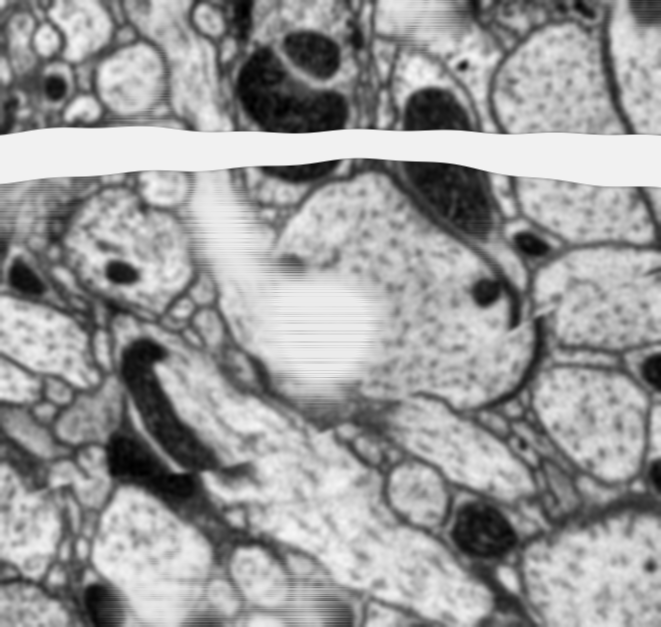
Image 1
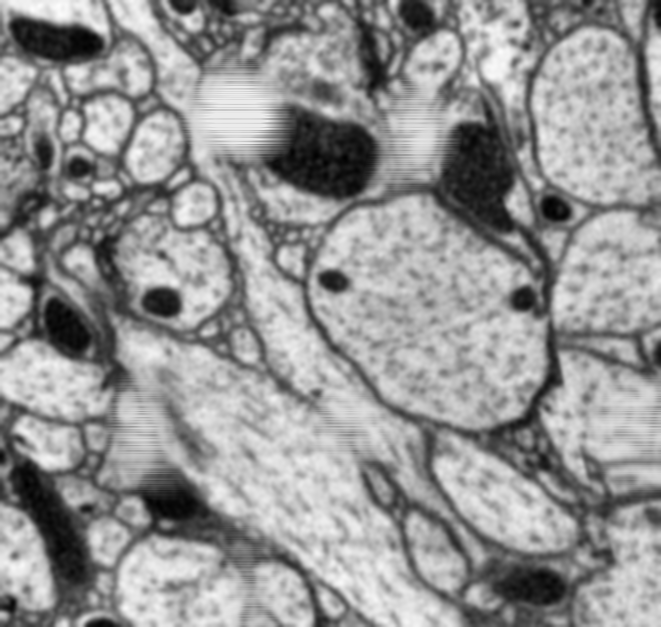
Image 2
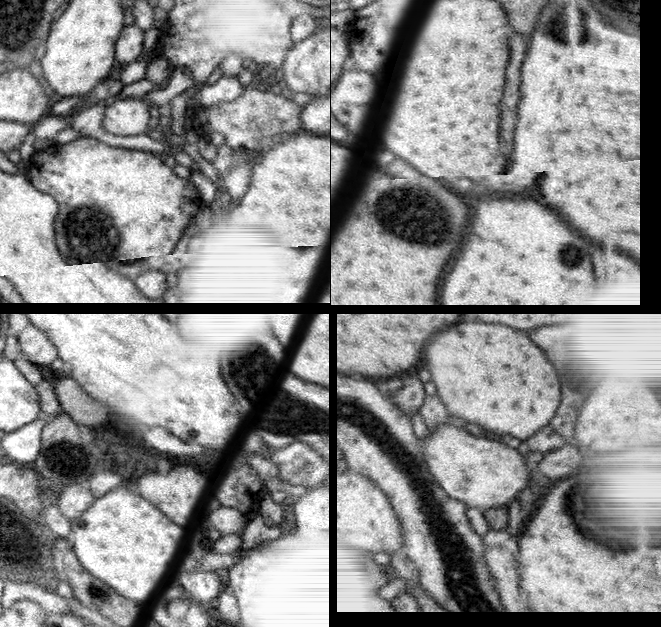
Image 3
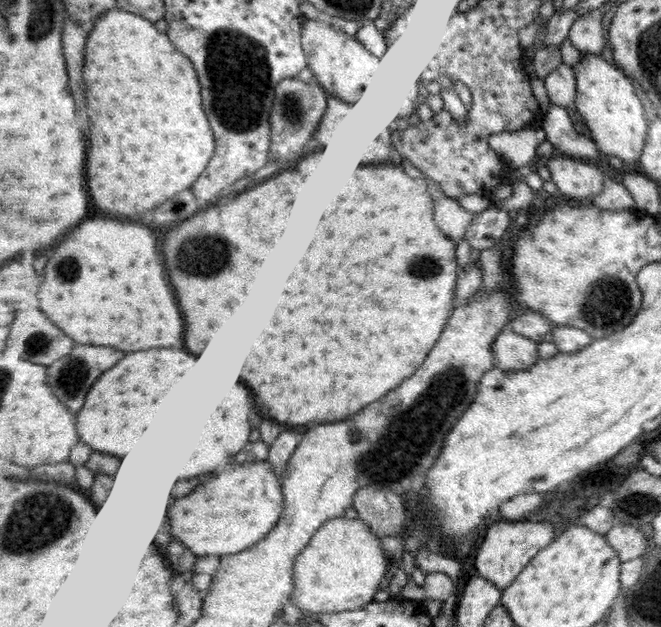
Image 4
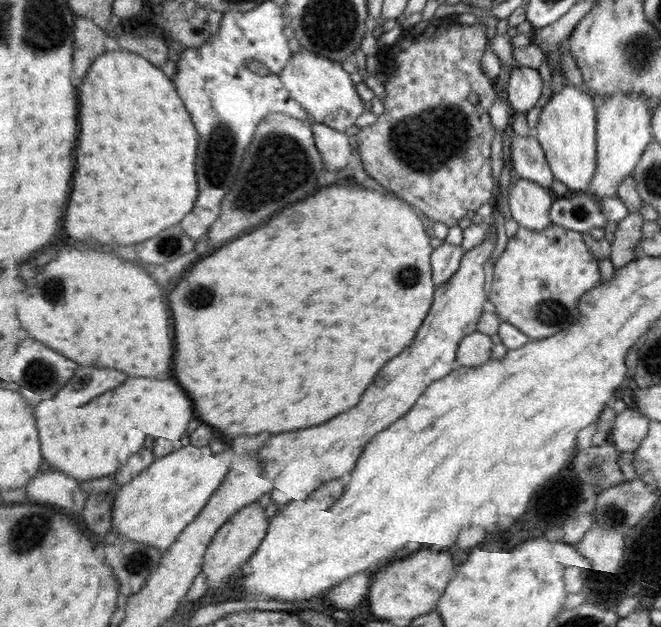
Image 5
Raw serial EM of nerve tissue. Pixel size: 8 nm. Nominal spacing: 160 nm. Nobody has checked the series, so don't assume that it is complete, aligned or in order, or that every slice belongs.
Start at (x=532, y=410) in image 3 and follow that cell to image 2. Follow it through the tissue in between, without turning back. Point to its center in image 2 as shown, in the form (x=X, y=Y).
(x=603, y=412)

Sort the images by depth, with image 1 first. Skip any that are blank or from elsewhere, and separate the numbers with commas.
1, 2, 5, 4, 3

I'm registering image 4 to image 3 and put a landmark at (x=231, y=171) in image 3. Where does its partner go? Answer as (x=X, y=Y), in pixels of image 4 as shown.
(x=453, y=215)

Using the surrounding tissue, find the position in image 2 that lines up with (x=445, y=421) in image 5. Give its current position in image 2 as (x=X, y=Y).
(x=275, y=418)

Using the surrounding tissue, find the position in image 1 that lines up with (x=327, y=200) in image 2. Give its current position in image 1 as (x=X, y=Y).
(x=299, y=183)

